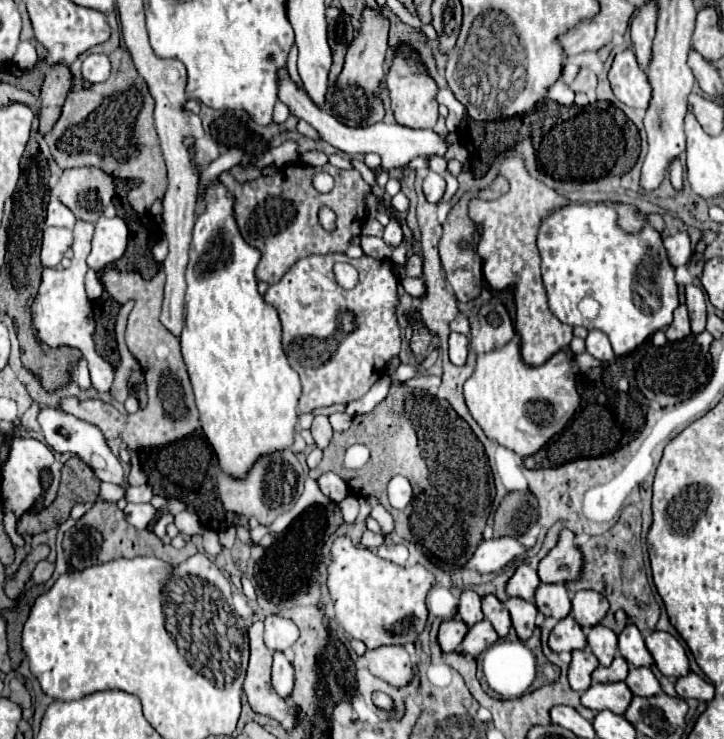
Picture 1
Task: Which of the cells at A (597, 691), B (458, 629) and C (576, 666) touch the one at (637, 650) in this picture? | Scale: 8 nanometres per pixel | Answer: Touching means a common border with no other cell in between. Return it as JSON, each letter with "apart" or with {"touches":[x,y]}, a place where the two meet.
{"A":"apart","B":"apart","C":"apart"}

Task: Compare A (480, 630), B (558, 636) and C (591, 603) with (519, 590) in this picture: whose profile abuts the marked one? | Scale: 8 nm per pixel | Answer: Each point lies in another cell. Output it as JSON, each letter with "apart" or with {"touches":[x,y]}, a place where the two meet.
{"A":"apart","B":"apart","C":"apart"}

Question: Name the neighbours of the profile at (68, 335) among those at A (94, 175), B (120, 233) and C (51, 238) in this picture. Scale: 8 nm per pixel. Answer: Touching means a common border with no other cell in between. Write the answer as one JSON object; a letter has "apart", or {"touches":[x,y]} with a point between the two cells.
{"A":{"touches":[86,221]},"B":{"touches":[91,238]},"C":{"touches":[50,266]}}

